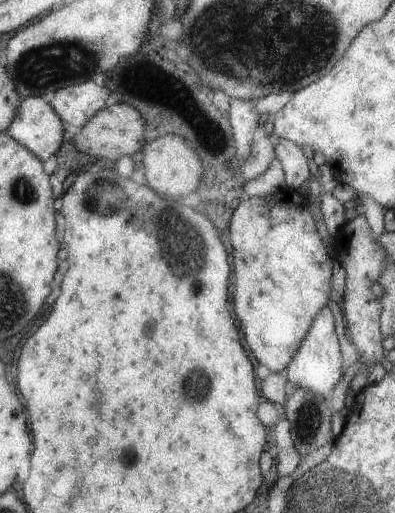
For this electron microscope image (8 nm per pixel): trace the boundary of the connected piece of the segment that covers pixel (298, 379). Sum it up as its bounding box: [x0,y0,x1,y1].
[287,305,342,400]

